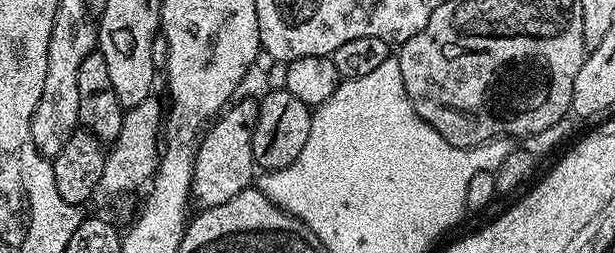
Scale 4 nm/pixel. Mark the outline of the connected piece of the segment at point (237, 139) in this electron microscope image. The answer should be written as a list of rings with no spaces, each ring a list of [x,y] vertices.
[[[241,100],[237,105],[226,107],[208,125],[207,131],[200,137],[193,154],[193,191],[191,200],[198,209],[210,208],[211,206],[223,206],[223,202],[235,198],[243,189],[250,187],[254,183],[253,172],[255,165],[253,163],[253,134],[252,129],[259,118],[259,103],[254,100]]]

